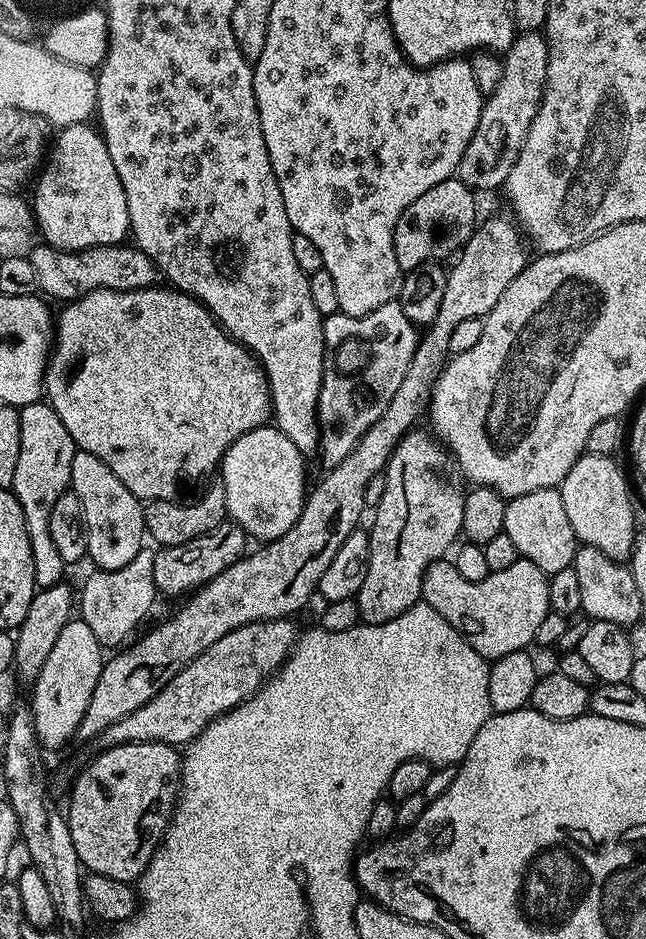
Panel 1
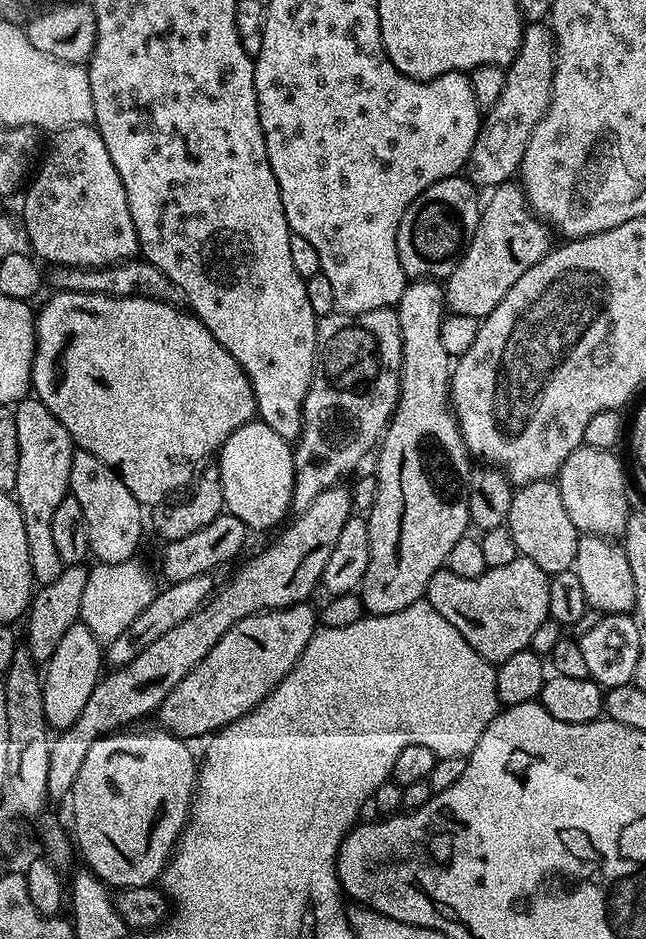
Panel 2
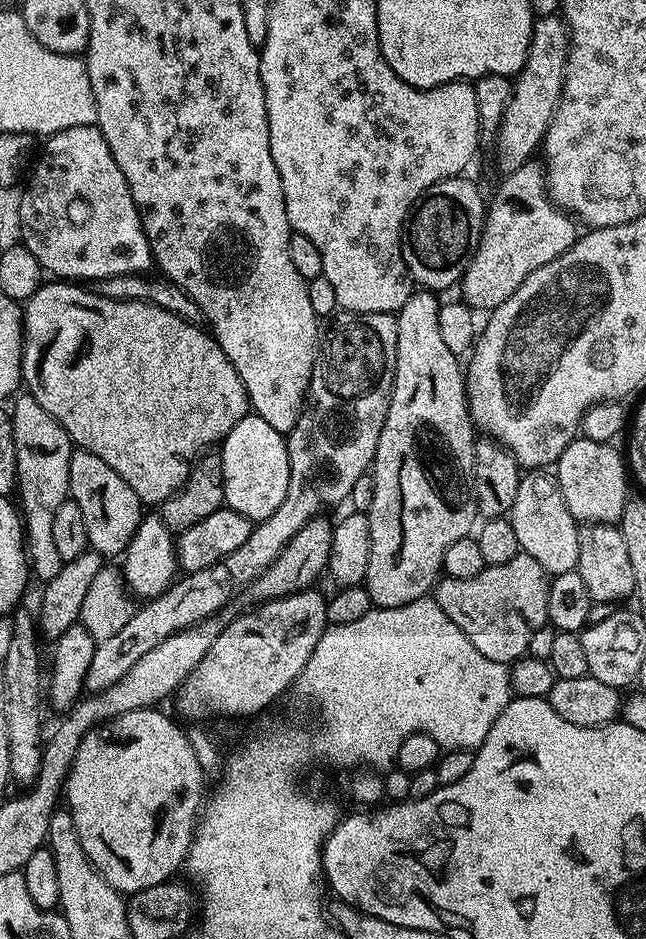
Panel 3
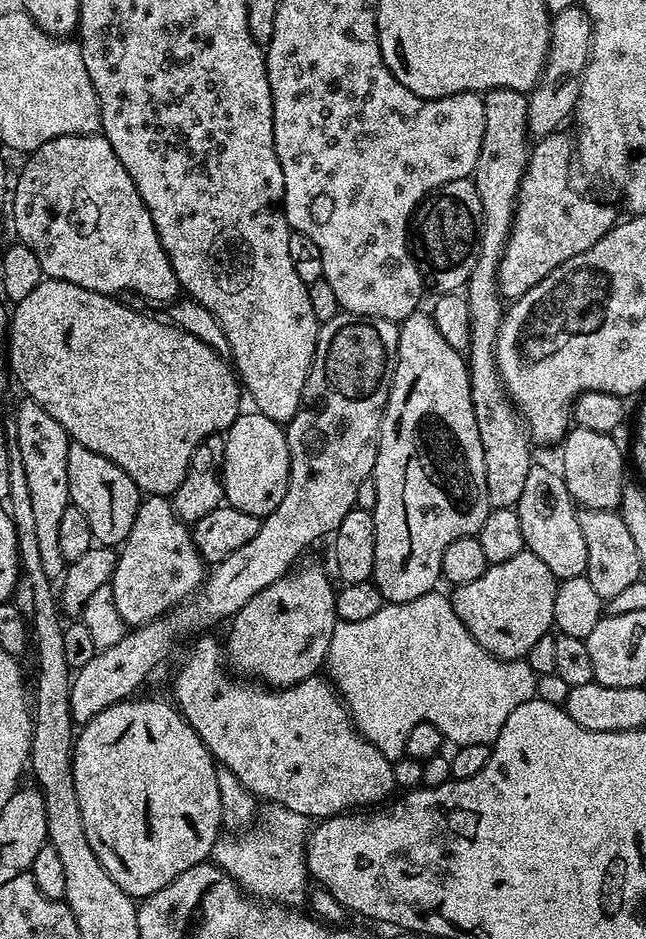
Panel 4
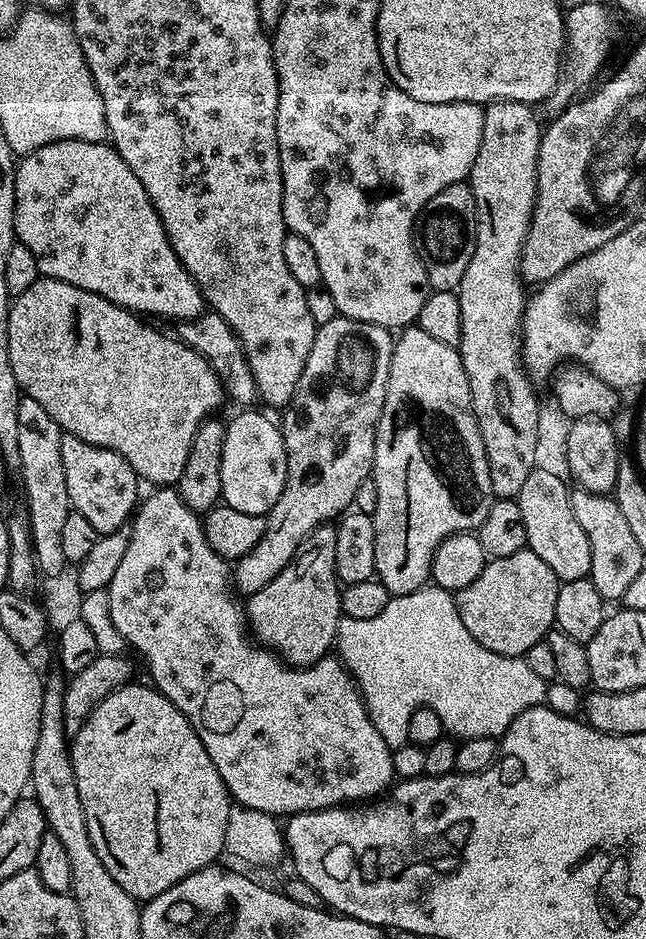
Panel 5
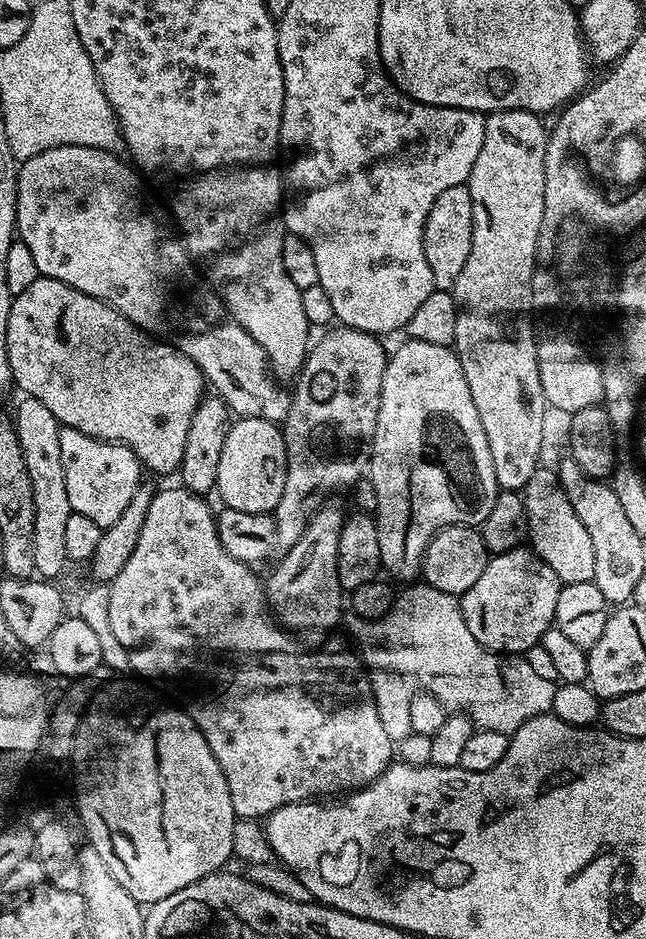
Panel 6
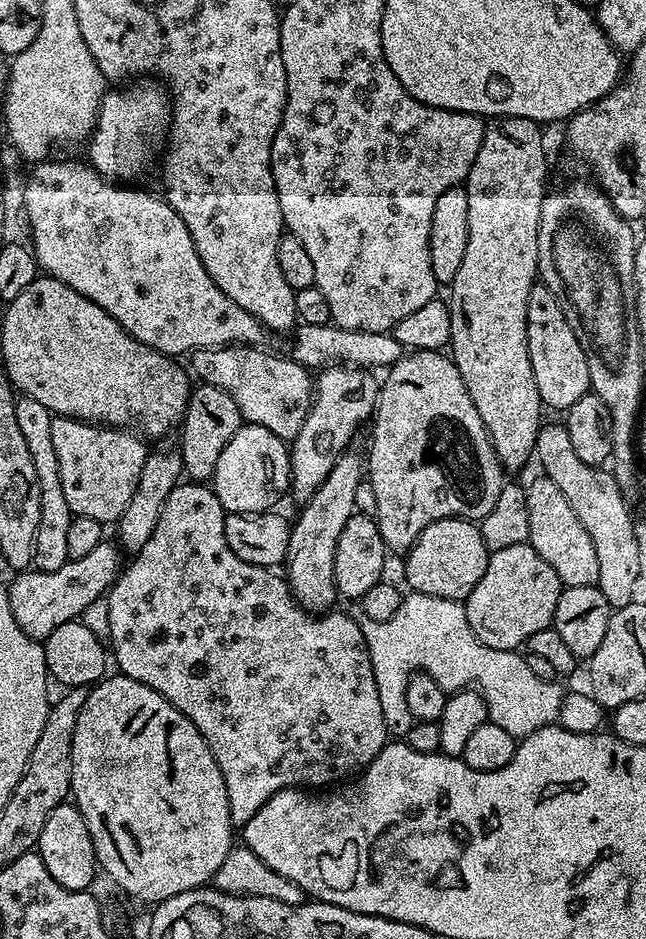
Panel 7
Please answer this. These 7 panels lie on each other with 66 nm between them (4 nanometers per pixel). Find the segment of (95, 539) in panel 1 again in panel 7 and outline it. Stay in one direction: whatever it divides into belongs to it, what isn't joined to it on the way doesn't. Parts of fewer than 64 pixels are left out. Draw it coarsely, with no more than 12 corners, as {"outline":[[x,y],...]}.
{"outline":[[53,419],[62,494],[105,526],[134,498],[135,431]]}

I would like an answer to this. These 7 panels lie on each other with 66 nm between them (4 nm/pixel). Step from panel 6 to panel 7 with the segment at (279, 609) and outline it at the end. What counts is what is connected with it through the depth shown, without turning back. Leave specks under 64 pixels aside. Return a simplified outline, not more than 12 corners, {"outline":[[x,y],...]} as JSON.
{"outline":[[341,456],[292,524],[286,579],[307,612],[337,603],[334,550],[366,468]]}

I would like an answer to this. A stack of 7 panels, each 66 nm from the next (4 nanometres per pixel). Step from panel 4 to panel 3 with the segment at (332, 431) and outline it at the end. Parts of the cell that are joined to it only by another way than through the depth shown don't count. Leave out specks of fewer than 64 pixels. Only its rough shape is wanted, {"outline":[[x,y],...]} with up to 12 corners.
{"outline":[[341,311],[287,433],[282,506],[97,643],[107,691],[213,619],[371,469],[396,377],[396,316]]}

